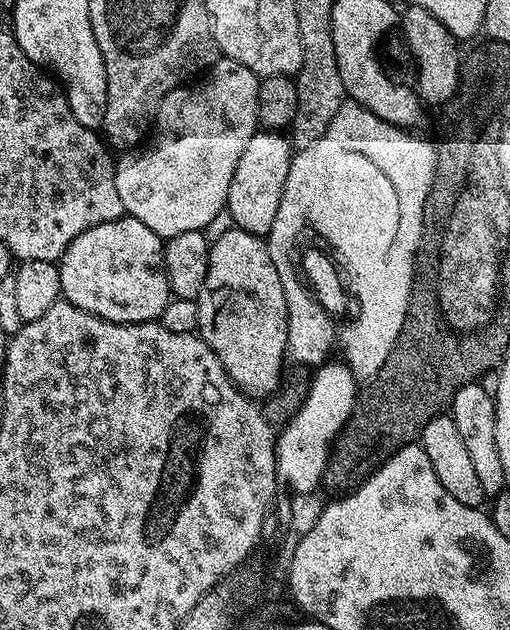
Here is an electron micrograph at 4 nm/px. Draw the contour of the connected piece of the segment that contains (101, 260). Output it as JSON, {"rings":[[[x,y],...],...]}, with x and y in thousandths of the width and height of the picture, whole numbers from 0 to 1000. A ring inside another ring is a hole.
{"rings":[[[255,343],[176,360],[118,406],[118,462],[124,476],[171,497],[241,516],[312,510],[333,476],[322,429],[322,383],[286,354]]]}

